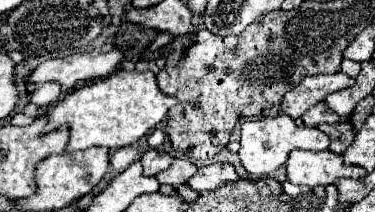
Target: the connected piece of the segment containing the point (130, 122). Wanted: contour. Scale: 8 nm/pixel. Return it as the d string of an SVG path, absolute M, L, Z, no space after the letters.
M119 69L105 79L93 81L81 89L67 93L55 107L47 111L49 123L45 127L45 133L53 131L53 117L57 117L59 123L65 123L71 133L71 139L67 143L67 153L81 151L95 145L107 149L119 149L147 135L157 123L165 119L167 111L173 105L175 99L161 93L161 89L157 87L155 73L151 71L137 73L137 71Z

